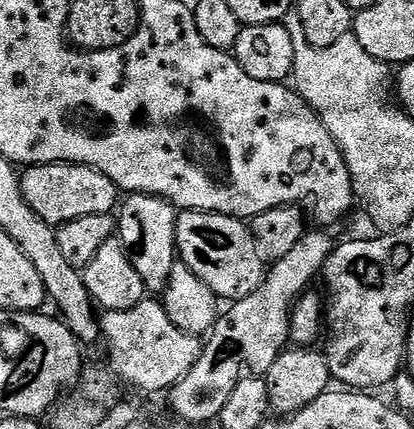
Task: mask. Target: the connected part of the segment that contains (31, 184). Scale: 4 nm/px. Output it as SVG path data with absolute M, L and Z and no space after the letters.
M36 164L27 167L20 176L22 193L32 208L44 220L52 226L72 222L72 218L84 218L87 214L111 214L119 207L120 189L103 172L97 172L95 168L87 168L84 164Z

